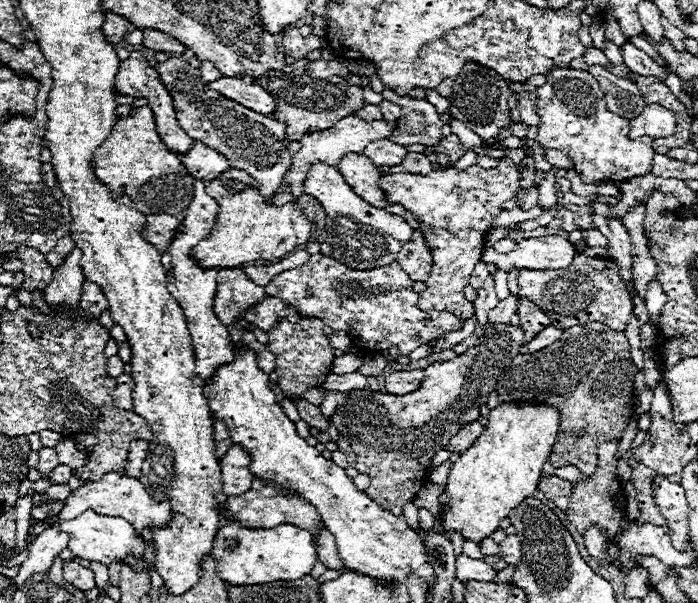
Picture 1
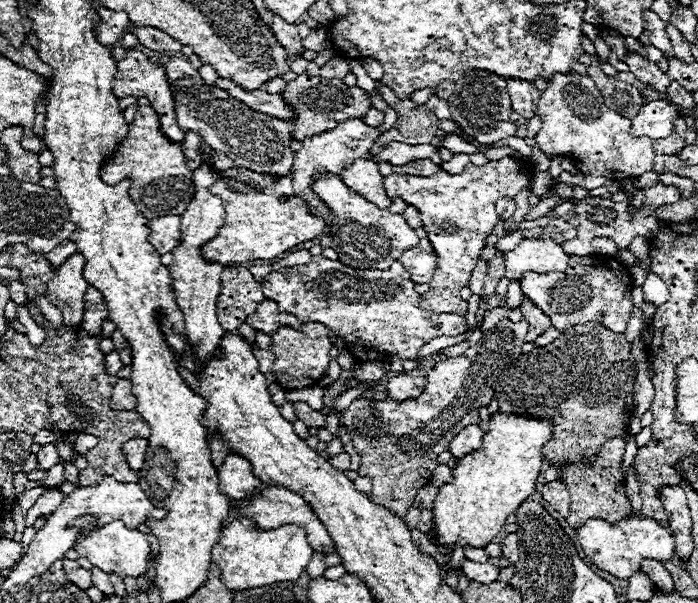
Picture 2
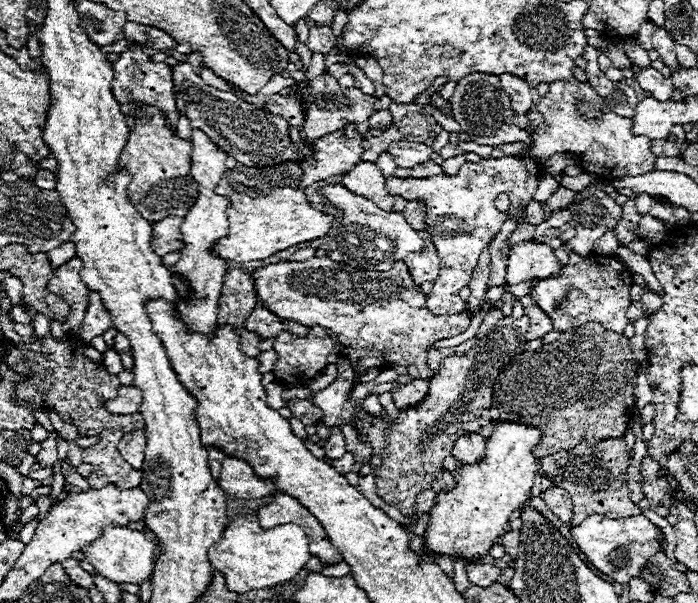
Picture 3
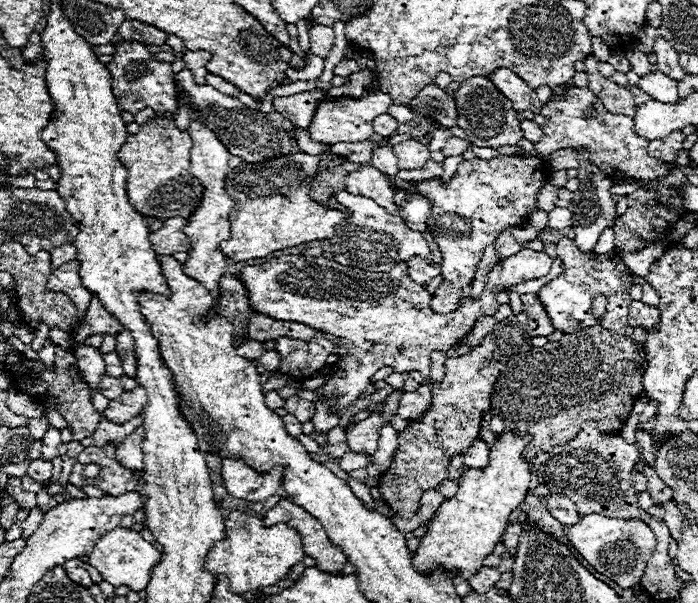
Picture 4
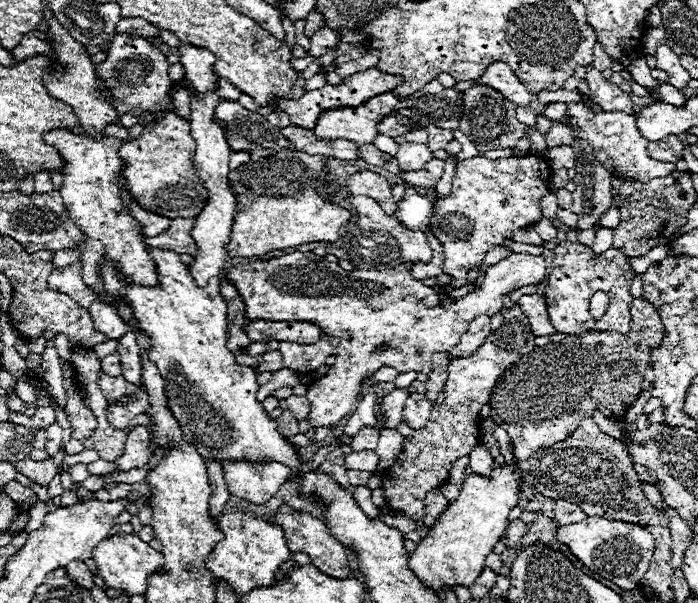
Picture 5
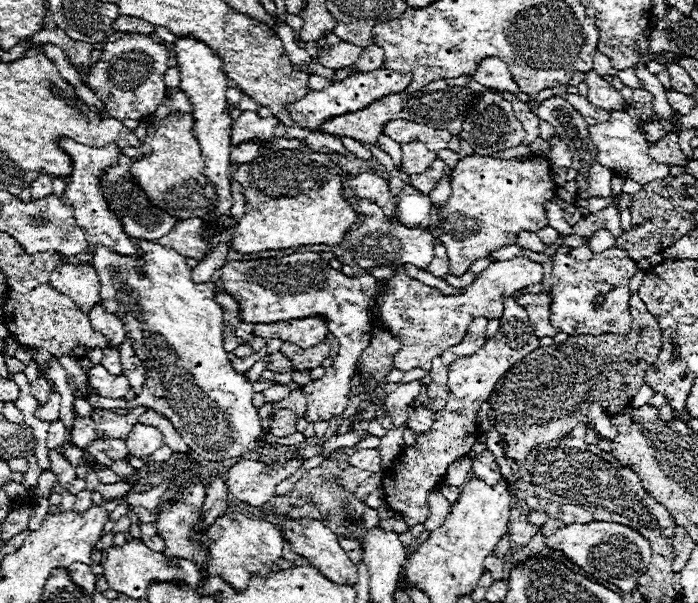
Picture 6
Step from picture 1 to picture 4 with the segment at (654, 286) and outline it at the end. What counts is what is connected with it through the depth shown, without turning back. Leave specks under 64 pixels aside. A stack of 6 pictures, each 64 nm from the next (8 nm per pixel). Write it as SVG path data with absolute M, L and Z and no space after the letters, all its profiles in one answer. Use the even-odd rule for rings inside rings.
M654 244L654 246L648 246L646 250L642 250L640 254L620 254L620 256L624 258L624 262L632 274L646 276L652 262L658 260L664 254L664 250L666 250L664 244Z

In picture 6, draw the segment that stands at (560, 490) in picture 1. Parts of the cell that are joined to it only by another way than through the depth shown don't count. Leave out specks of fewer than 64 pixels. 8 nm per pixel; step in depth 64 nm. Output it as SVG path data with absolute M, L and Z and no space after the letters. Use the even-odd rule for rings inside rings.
M572 504L562 506L562 522L564 524L588 524L592 520L594 520L592 514L582 510L580 506L572 506Z

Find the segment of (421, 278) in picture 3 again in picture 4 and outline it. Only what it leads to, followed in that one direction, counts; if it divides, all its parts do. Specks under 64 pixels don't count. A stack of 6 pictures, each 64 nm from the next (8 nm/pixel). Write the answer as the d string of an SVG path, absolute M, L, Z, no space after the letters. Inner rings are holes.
M424 232L424 238L430 244L430 256L428 258L412 258L412 260L406 260L410 278L416 284L428 284L432 278L441 274L442 258L440 258L439 247L430 232Z

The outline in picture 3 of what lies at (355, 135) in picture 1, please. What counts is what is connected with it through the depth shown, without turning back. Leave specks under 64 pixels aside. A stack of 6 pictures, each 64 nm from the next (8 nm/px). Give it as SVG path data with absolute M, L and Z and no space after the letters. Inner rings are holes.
M348 126L346 128L346 138L342 136L342 132L338 134L330 134L326 138L318 138L314 140L314 150L312 150L312 162L304 162L304 176L300 186L306 188L318 180L326 180L328 176L334 174L342 174L346 170L350 170L354 164L360 162L360 142L364 138L354 136L354 128Z

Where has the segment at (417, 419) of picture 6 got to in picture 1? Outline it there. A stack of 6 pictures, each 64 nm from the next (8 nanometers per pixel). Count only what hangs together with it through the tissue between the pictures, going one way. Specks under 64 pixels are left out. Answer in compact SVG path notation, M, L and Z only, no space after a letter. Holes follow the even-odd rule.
M396 370L386 376L386 392L394 396L410 394L422 386L424 370Z

